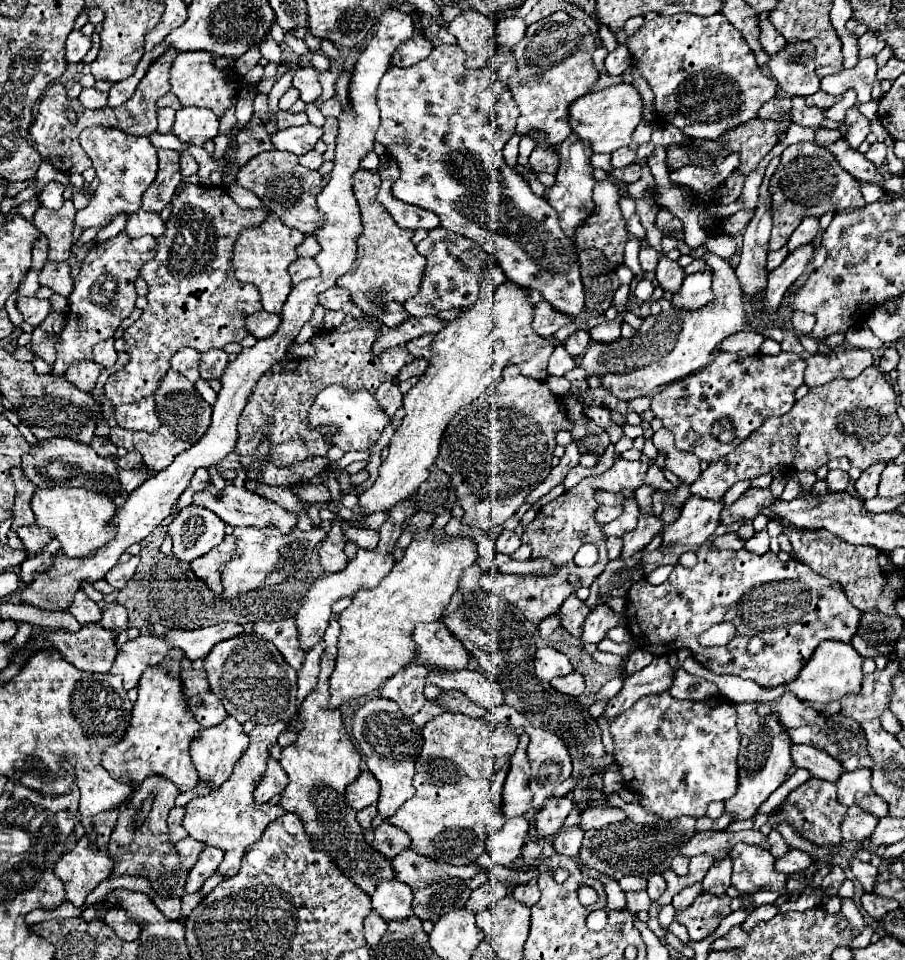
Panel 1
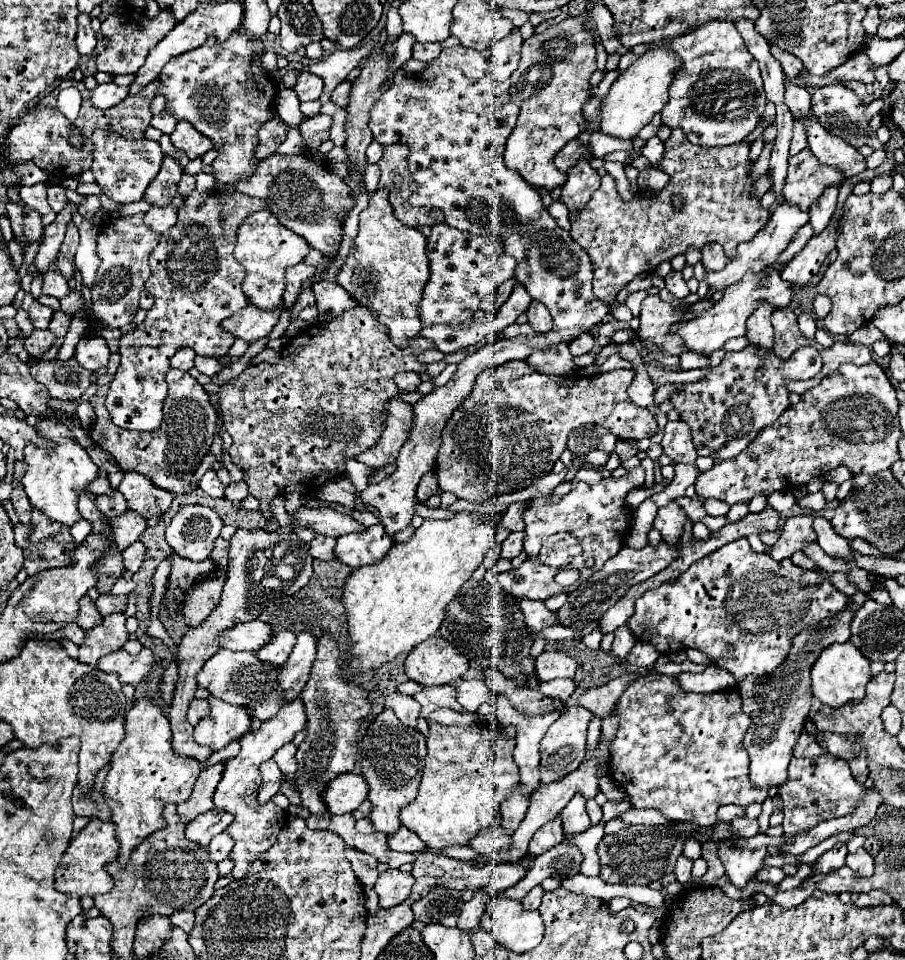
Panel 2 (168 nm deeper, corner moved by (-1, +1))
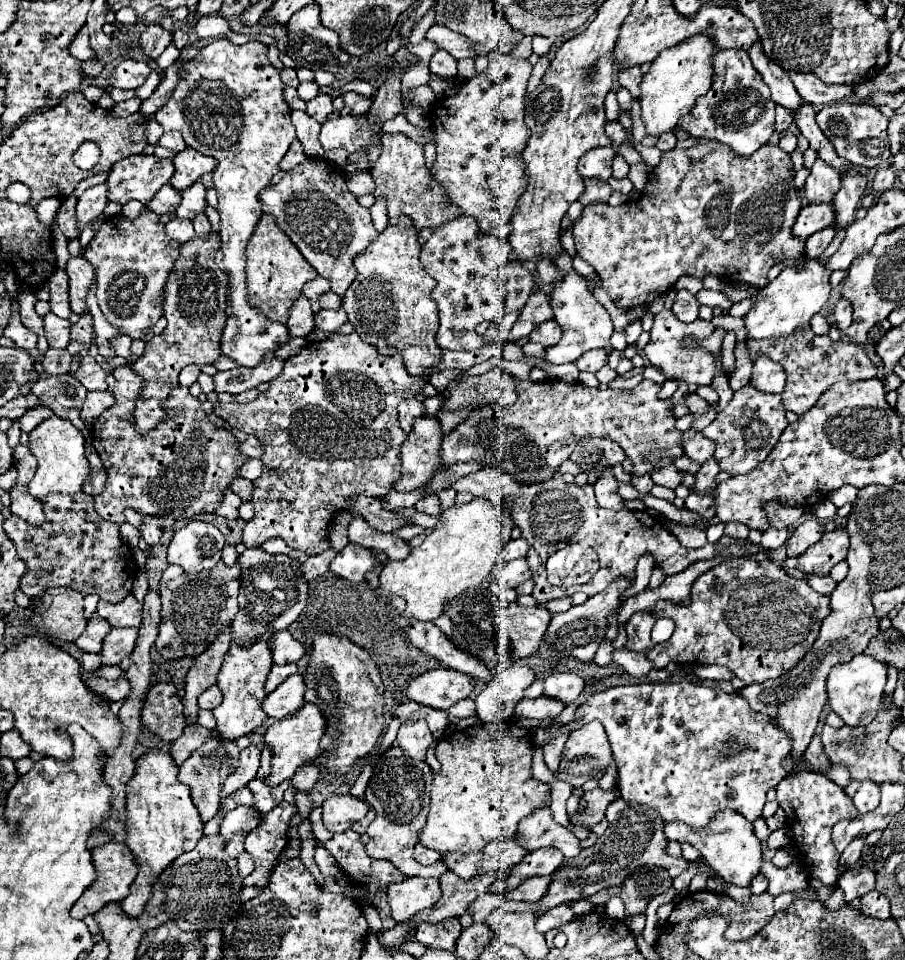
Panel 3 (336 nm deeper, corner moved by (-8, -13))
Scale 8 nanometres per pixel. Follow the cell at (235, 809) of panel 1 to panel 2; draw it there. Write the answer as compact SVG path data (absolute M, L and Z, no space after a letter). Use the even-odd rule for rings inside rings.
M300 699L288 701L286 705L282 705L282 709L278 711L276 717L262 721L258 731L248 731L240 739L240 753L236 757L222 761L224 771L222 771L222 781L218 783L216 793L214 793L214 809L222 809L222 811L228 811L234 815L234 821L226 827L226 833L236 843L234 849L230 851L230 859L234 861L234 869L232 869L234 879L242 879L250 867L250 861L254 861L262 851L266 851L268 847L272 847L276 843L276 837L288 819L284 809L280 809L272 801L266 805L260 805L256 801L256 793L258 793L258 785L260 785L258 765L272 759L274 753L282 745L290 743L294 739L294 735L304 725L306 725L306 713L304 713L302 701Z

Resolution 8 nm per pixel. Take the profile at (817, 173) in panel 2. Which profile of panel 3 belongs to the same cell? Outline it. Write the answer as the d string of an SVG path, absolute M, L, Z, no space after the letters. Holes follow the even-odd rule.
M817 159L805 181L803 197L809 203L831 201L835 197L835 193L839 191L839 187L841 187L839 171L833 171L833 167L829 167L825 161Z

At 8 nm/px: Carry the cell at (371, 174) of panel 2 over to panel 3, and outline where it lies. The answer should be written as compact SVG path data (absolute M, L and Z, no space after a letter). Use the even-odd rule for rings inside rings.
M377 199L375 205L373 205L369 211L371 211L373 227L381 233L381 231L387 227L387 209L385 209L385 199Z

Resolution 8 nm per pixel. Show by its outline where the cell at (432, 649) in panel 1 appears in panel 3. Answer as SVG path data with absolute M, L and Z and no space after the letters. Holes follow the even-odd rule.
M431 669L419 675L407 689L407 697L433 709L449 709L473 691L473 677L455 669Z

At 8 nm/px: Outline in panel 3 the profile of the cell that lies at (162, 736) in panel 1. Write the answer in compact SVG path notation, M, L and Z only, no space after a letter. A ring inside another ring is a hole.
M149 751L137 759L133 779L127 783L127 847L139 863L139 875L131 885L131 893L121 901L125 915L137 917L149 901L151 887L161 871L181 853L195 849L203 835L203 823L191 801L189 787L177 779L179 767L169 757L169 751Z

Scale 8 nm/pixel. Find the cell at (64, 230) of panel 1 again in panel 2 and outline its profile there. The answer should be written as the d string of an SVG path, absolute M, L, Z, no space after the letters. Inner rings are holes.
M70 221L68 227L66 227L66 237L62 241L62 247L58 251L58 259L56 259L56 265L60 269L60 273L70 279L74 275L74 253L76 253L76 247L78 247L78 227Z

